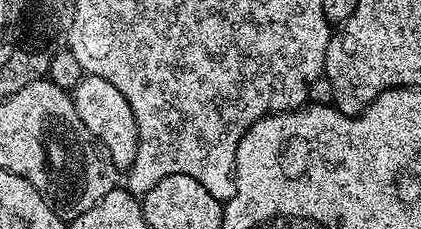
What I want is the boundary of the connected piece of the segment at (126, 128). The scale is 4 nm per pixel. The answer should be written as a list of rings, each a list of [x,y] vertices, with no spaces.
[[[99,75],[82,76],[79,84],[71,91],[71,96],[83,127],[87,127],[94,142],[100,146],[104,156],[108,157],[109,162],[113,164],[114,170],[127,171],[131,163],[135,163],[135,155],[139,151],[139,127],[135,123],[135,111],[131,111],[131,103],[127,103],[127,99],[123,99],[123,94],[112,83],[107,83],[107,79],[99,79]]]

